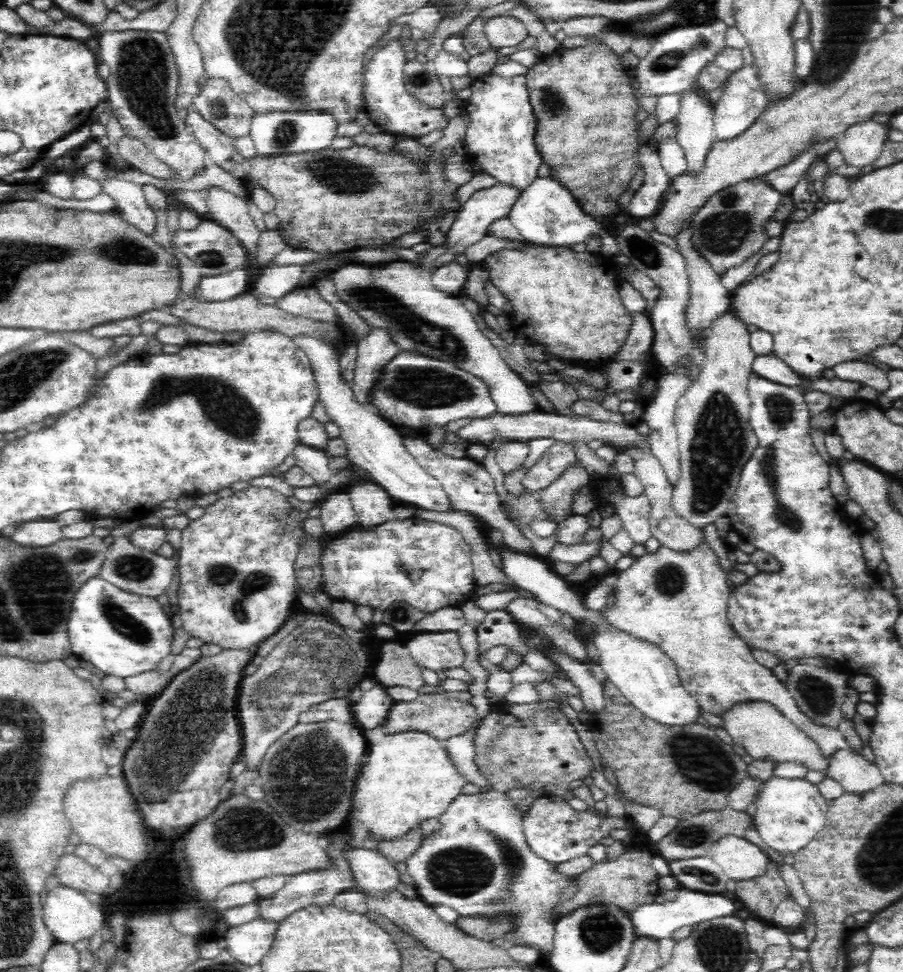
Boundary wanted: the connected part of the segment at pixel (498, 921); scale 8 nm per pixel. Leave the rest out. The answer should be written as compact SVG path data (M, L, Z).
M514 911L494 913L493 915L484 915L484 913L459 915L456 926L474 937L488 940L504 933L514 933L514 930L518 928L518 915Z

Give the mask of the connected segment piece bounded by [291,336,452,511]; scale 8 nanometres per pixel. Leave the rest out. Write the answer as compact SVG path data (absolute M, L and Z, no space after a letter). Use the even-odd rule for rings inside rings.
M305 336L291 338L291 341L311 359L320 400L324 402L326 412L330 413L340 426L340 437L347 444L349 462L367 472L370 478L384 487L394 500L412 502L426 510L452 510L447 494L442 490L440 483L418 464L416 458L406 448L404 436L396 432L392 423L354 404L351 399L351 389L340 380L338 364L341 356L337 355L334 347L326 346L321 340Z

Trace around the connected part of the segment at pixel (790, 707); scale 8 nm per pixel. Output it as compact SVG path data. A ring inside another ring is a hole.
M704 544L694 555L678 555L660 546L656 554L643 555L628 570L618 572L616 576L614 602L606 603L600 610L595 611L600 625L606 627L606 631L622 633L628 639L655 646L672 661L682 688L699 703L706 714L724 719L724 716L736 707L768 703L812 740L825 760L842 750L850 754L856 753L854 743L846 737L846 733L840 727L816 723L810 715L804 713L787 690L786 683L774 675L772 668L756 661L750 645L735 632L728 617L728 603L733 586L708 544Z

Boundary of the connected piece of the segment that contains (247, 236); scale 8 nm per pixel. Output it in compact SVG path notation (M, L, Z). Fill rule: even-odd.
M211 187L210 198L205 202L213 221L242 241L248 252L248 265L252 264L260 231L249 216L246 198L234 197L231 193Z

